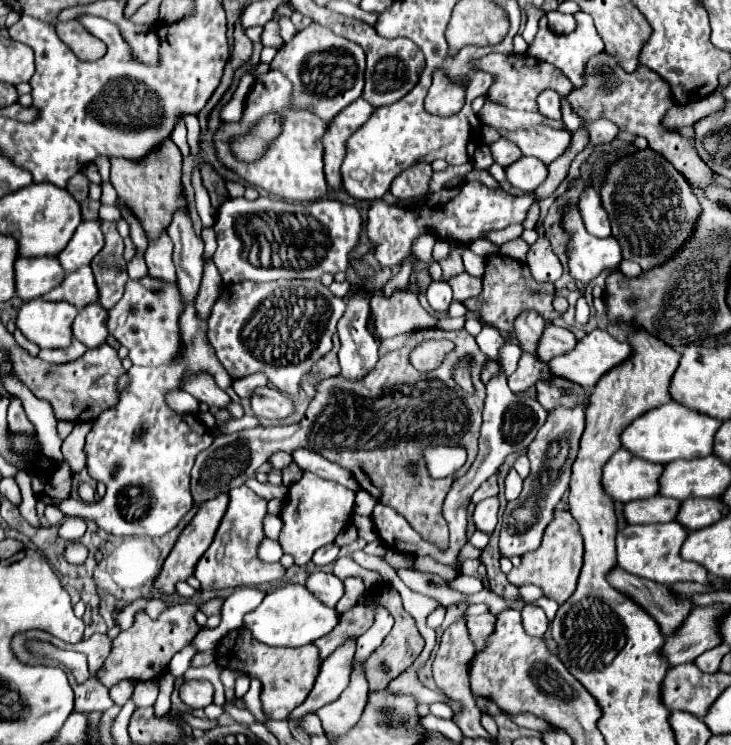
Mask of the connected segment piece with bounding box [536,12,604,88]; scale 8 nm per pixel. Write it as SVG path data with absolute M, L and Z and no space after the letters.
M578 12L578 28L570 34L558 36L550 30L538 30L536 34L536 58L560 68L572 80L574 88L582 86L586 60L602 50L602 38L594 28L592 16L586 12Z

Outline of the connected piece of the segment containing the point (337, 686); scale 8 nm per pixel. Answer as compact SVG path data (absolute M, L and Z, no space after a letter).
M348 640L328 660L324 660L312 692L296 710L292 710L288 720L298 720L308 712L316 712L318 708L336 700L340 692L344 692L344 688L350 682L350 660L354 652L356 652L356 642Z

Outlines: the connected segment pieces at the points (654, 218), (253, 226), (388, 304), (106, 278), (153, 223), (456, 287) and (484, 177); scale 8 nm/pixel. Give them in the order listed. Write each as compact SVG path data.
M638 150L634 154L626 154L618 158L612 166L608 166L606 180L600 188L600 200L602 208L608 212L612 236L616 236L616 240L620 242L622 258L638 262L644 270L652 270L672 260L672 256L682 248L682 242L688 242L688 238L696 230L696 222L702 212L700 202L692 192L692 186L662 154L654 150Z
M228 198L220 208L218 208L218 220L214 224L214 232L216 232L216 240L218 240L218 250L214 254L214 264L222 276L222 282L224 284L236 284L236 282L242 282L242 280L252 280L252 282L270 282L270 280L280 280L280 278L286 278L286 280L292 280L292 278L302 278L302 280L318 280L322 274L330 272L330 274L336 274L336 272L346 272L348 266L350 266L350 254L356 250L356 246L360 244L360 232L364 228L364 220L360 216L360 210L352 204L342 204L338 200L330 200L330 198L322 198L322 200L316 200L316 202L296 202L296 204L290 204L290 202L284 202L284 200L272 200L272 198L256 198L256 200L246 200L246 198Z
M376 288L372 292L370 320L376 320L374 332L380 338L390 338L416 328L434 328L438 322L420 306L416 294L392 292L390 296L384 296L382 288Z
M100 220L100 228L104 232L104 248L94 256L90 268L98 286L98 302L104 310L110 310L124 292L124 284L128 280L126 260L122 256L122 236L116 230L114 222Z
M168 138L160 148L154 148L146 160L124 160L112 158L110 160L110 182L116 188L118 196L132 208L132 212L142 222L142 228L150 238L156 238L164 228L170 226L172 214L176 208L182 208L186 202L180 190L180 168L182 168L182 154L178 146Z
M462 272L458 276L452 276L448 280L448 284L454 290L454 300L458 300L458 302L464 302L466 298L478 296L480 290L482 290L482 280L474 278L474 276L466 274L466 272Z
M472 170L464 180L478 180L478 182L482 182L482 184L490 186L490 188L498 186L498 182L496 182L496 180L494 180L486 170Z

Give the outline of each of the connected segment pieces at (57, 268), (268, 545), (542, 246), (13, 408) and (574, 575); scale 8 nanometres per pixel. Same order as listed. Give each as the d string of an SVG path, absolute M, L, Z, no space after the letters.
M56 256L18 258L14 264L16 272L16 296L24 302L38 298L50 288L58 286L64 278L64 270Z
M264 538L264 544L260 546L260 560L266 560L266 562L280 562L280 558L284 556L280 544L276 540L270 540L270 538Z
M546 237L538 238L534 244L530 245L526 264L528 264L534 280L538 280L538 282L556 280L562 275L562 264Z
M18 398L11 400L10 406L8 406L8 430L10 432L32 432L32 434L36 434L32 422L26 418L26 413Z
M554 512L554 520L548 524L542 544L538 550L528 552L522 556L522 564L514 568L508 574L510 584L514 586L524 586L524 584L536 584L544 590L546 598L556 600L558 604L564 604L576 590L578 574L582 568L582 536L580 536L580 526L574 522L570 512Z

